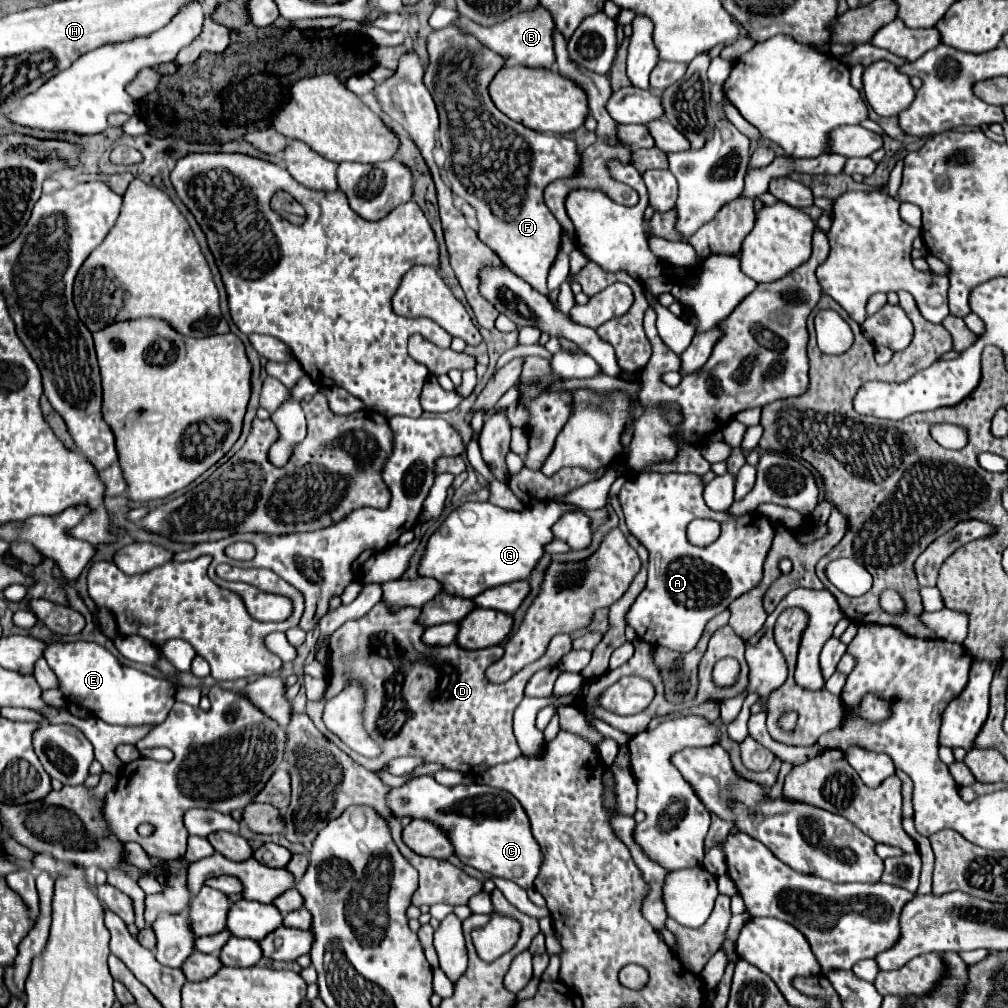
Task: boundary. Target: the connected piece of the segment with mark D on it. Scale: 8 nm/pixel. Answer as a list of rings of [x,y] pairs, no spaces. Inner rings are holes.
[[[378,602],[366,616],[342,624],[330,640],[330,670],[324,698],[318,702],[308,702],[306,714],[314,726],[320,726],[320,732],[332,738],[340,750],[348,752],[358,764],[372,772],[382,770],[392,758],[400,756],[422,758],[424,764],[442,764],[448,770],[458,770],[468,776],[480,776],[496,764],[512,762],[520,752],[512,732],[512,716],[524,698],[524,686],[534,672],[548,666],[558,666],[562,656],[572,650],[572,638],[568,634],[556,634],[540,660],[532,662],[528,668],[522,668],[504,684],[490,684],[484,676],[493,655],[493,651],[488,649],[496,649],[497,659],[503,656],[502,645],[482,650],[462,650],[456,644],[426,648],[420,640],[424,628],[416,622],[418,614],[420,610],[400,610],[392,614],[382,602]],[[350,680],[364,686],[364,728],[382,748],[382,754],[376,758],[366,758],[354,750],[348,750],[348,746],[326,730],[322,722],[324,700],[340,694]]]

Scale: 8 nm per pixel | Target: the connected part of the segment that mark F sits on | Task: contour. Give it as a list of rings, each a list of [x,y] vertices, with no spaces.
[[[456,26],[434,30],[426,42],[428,48],[428,68],[424,74],[424,84],[430,90],[438,114],[440,114],[440,142],[446,152],[444,170],[450,180],[452,192],[462,196],[478,214],[478,238],[488,244],[506,266],[524,278],[534,290],[548,294],[546,278],[560,246],[562,226],[544,204],[544,188],[556,178],[564,178],[576,172],[580,154],[576,152],[574,140],[566,140],[554,134],[540,134],[526,126],[512,122],[498,114],[496,106],[488,98],[488,82],[494,78],[496,70],[504,66],[504,60],[482,46],[476,46],[472,36],[460,34]]]

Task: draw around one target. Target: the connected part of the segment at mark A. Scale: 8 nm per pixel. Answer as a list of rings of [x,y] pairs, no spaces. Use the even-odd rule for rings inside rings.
[[[638,474],[638,476],[630,476],[618,494],[618,502],[624,510],[624,518],[626,518],[626,526],[630,534],[636,536],[638,542],[650,554],[648,582],[628,612],[628,624],[636,630],[640,640],[654,644],[654,646],[666,646],[678,652],[688,652],[696,648],[698,640],[704,634],[704,626],[716,614],[724,612],[734,598],[752,590],[760,582],[762,564],[764,564],[764,558],[770,550],[772,536],[774,536],[774,528],[770,520],[762,516],[760,512],[750,512],[740,518],[734,518],[728,512],[714,512],[704,504],[702,490],[704,486],[700,482],[700,476],[694,476],[694,474],[692,476],[690,474]],[[694,518],[718,520],[722,524],[720,538],[706,548],[692,546],[686,540],[686,526]],[[658,554],[662,556],[660,570],[656,570],[654,566]]]

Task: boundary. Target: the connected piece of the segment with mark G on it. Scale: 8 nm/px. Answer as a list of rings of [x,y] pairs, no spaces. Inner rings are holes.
[[[548,500],[514,512],[490,502],[464,502],[448,514],[426,542],[426,550],[418,562],[418,574],[438,580],[442,592],[460,598],[474,598],[486,588],[526,580],[544,552],[542,546],[554,538],[550,526],[568,512],[578,512],[578,508]]]

